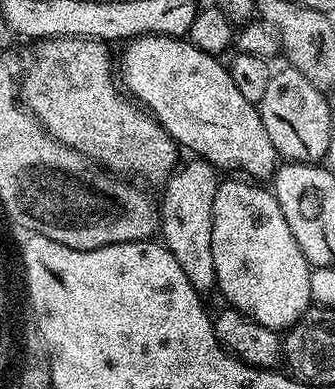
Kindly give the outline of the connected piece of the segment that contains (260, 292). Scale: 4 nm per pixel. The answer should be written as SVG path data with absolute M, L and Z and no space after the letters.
M229 176L220 183L215 192L213 209L213 231L211 232L211 256L215 264L217 277L216 289L226 298L228 305L255 319L259 324L278 332L284 332L294 326L304 316L311 305L311 280L309 261L299 252L291 228L279 208L272 189L263 187L253 180L241 176Z

